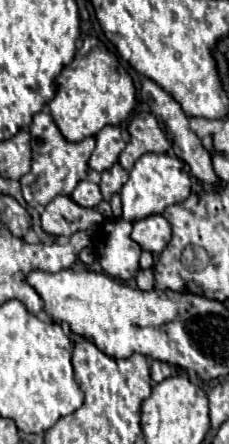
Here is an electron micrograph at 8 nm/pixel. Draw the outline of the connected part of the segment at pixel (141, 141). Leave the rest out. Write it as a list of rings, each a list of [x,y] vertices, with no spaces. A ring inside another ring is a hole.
[[[140,112],[140,114],[132,116],[132,120],[128,124],[128,132],[130,132],[130,142],[120,152],[120,158],[118,158],[118,162],[124,170],[130,170],[134,166],[134,162],[146,152],[164,154],[172,148],[170,140],[158,126],[156,116],[150,112]]]

